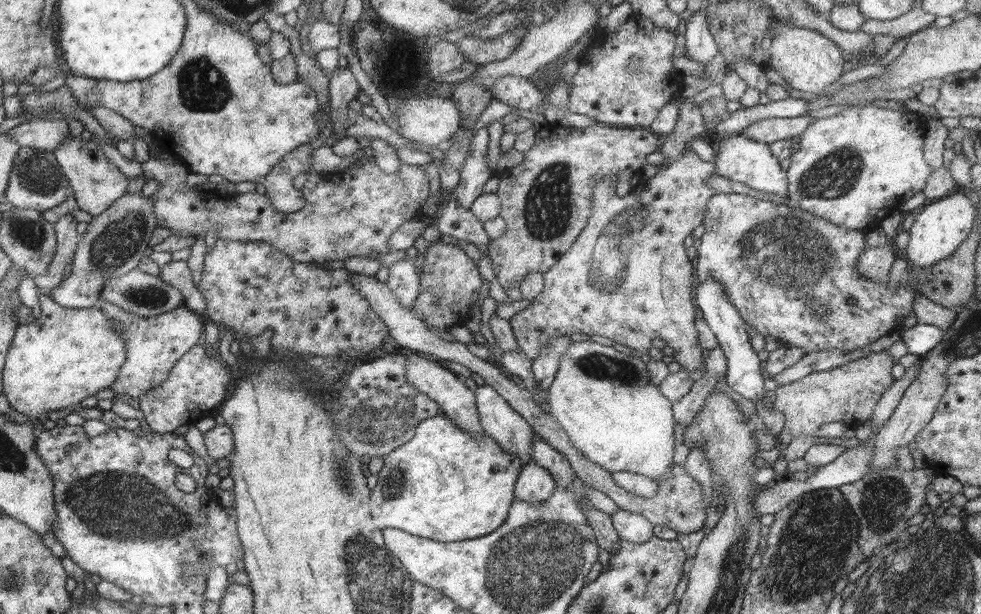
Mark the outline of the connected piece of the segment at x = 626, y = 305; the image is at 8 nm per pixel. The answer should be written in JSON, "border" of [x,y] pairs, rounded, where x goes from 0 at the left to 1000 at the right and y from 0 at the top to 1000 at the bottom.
{"border":[[[699,244],[689,262],[681,269],[673,270],[671,280],[665,290],[661,293],[656,292],[651,301],[644,308],[642,316],[634,321],[629,318],[629,301],[632,293],[630,287],[622,283],[622,287],[611,293],[604,309],[604,334],[597,371],[593,375],[593,381],[589,383],[589,388],[587,388],[581,407],[578,407],[577,414],[573,415],[573,420],[570,420],[569,427],[566,427],[565,433],[562,433],[561,440],[555,445],[556,467],[552,471],[552,476],[548,479],[538,500],[527,508],[519,521],[524,547],[527,550],[528,564],[535,573],[535,578],[541,585],[548,583],[551,578],[551,570],[556,567],[556,560],[558,560],[562,550],[573,547],[574,544],[582,546],[583,542],[595,541],[595,544],[601,547],[604,544],[618,547],[618,550],[622,550],[622,554],[626,557],[636,560],[636,564],[640,564],[640,567],[649,570],[648,577],[651,580],[661,575],[666,564],[665,554],[667,554],[667,550],[675,550],[675,554],[679,555],[679,562],[684,564],[687,572],[691,575],[691,585],[696,599],[703,604],[706,599],[714,598],[717,588],[717,568],[710,559],[710,539],[707,529],[707,523],[713,516],[708,482],[709,469],[715,461],[708,438],[712,419],[703,423],[699,415],[699,404],[696,394],[699,384],[705,383],[706,376],[717,362],[720,331],[724,326],[725,319],[729,318],[729,313],[723,305],[723,300],[721,300],[728,283],[732,285],[731,280],[729,280],[728,265],[714,259],[706,244]]]}

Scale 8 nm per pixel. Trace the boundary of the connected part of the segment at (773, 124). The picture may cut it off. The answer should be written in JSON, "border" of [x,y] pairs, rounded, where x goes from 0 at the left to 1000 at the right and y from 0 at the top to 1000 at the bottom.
{"border":[[[823,184],[815,191],[800,192],[799,195],[780,192],[761,205],[754,220],[760,220],[783,236],[791,228],[801,228],[813,221],[832,197],[833,194],[826,191]]]}

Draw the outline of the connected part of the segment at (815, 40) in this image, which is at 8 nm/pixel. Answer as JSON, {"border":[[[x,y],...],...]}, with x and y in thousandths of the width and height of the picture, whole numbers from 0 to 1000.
{"border":[[[805,42],[787,64],[782,85],[780,106],[789,111],[807,143],[826,153],[838,153],[841,143],[854,134],[859,124],[860,101],[864,98],[859,81],[845,62],[832,50]]]}

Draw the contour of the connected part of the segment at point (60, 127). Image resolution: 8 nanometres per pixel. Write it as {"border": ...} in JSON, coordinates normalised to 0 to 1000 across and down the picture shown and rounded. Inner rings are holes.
{"border":[[[69,192],[65,194],[33,194],[18,202],[7,213],[10,225],[21,239],[54,246],[71,220]]]}

